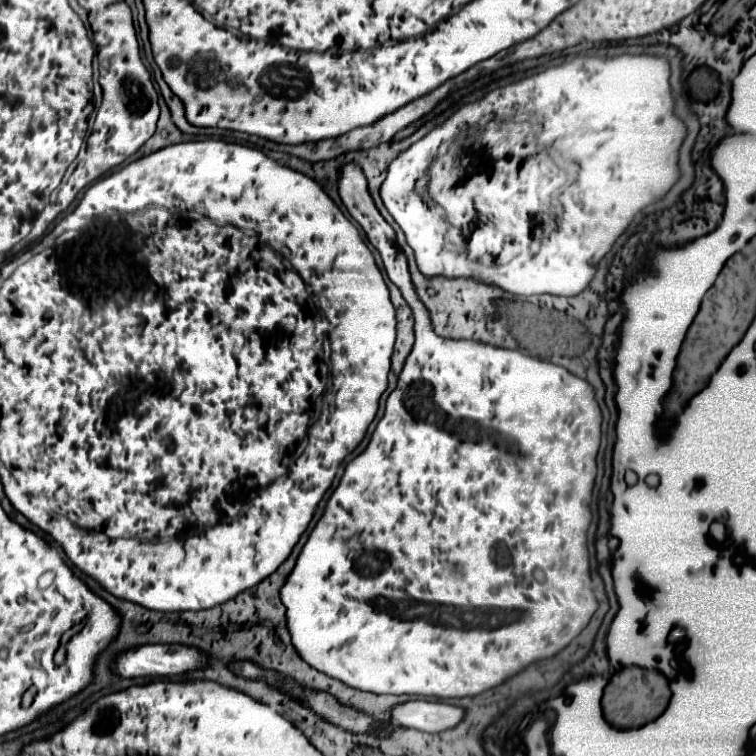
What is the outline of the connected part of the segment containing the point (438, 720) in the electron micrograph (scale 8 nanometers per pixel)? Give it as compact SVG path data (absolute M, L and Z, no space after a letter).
M407 701L403 705L395 705L391 719L395 719L401 727L411 727L427 733L441 733L457 727L465 717L465 709L439 703L439 701Z

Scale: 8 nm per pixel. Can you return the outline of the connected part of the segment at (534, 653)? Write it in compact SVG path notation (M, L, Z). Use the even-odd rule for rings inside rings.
M345 163L339 169L339 197L347 211L351 213L351 217L363 227L369 243L381 253L389 279L403 291L403 297L415 309L415 345L409 357L405 359L395 391L389 393L385 401L385 413L377 423L369 445L345 467L339 487L329 497L323 517L317 521L315 529L311 531L307 543L301 549L301 555L295 561L293 571L287 575L281 587L281 601L287 607L287 627L297 655L307 665L333 679L343 681L349 687L379 695L381 693L425 695L439 699L475 697L483 691L501 685L515 673L521 673L531 663L555 657L587 627L587 621L599 607L591 589L587 529L593 519L589 505L597 475L595 459L601 443L601 409L595 401L593 387L585 379L575 377L561 365L541 361L535 357L525 357L525 353L517 349L503 349L467 339L455 341L435 335L431 331L431 319L427 315L427 309L423 307L423 303L419 303L419 297L415 295L405 255L395 245L395 231L385 223L385 219L377 211L367 189L365 173L357 163ZM517 533L521 533L523 539L521 547L517 547L519 539ZM499 543L509 545L509 557L495 561L493 551ZM503 615L507 615L505 621L501 619Z

